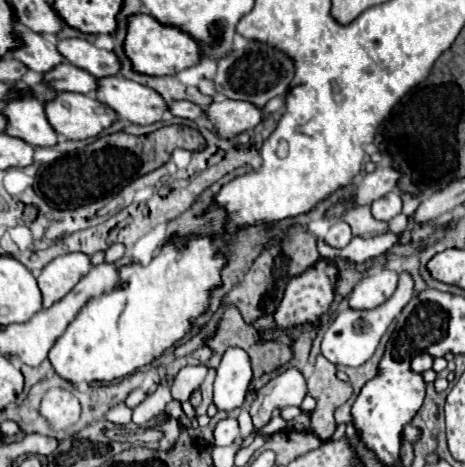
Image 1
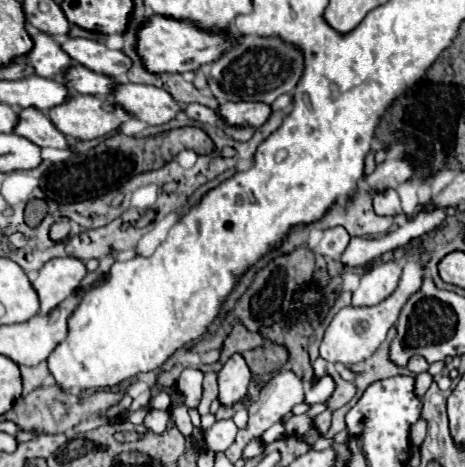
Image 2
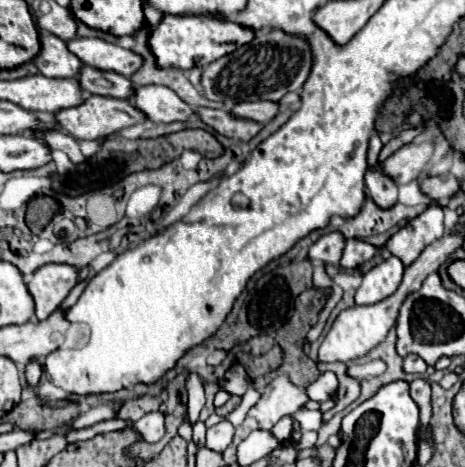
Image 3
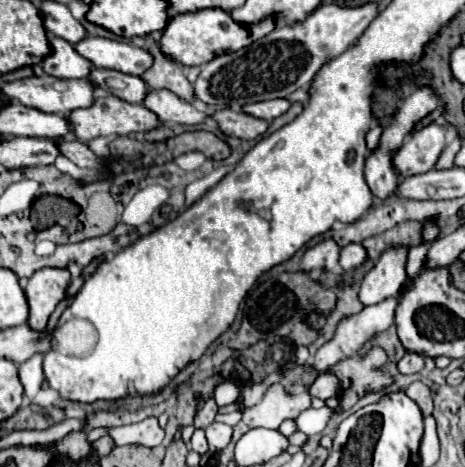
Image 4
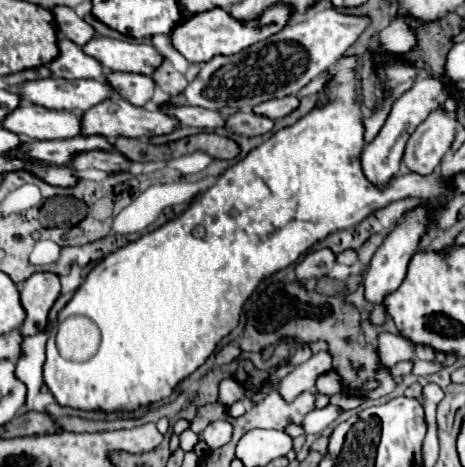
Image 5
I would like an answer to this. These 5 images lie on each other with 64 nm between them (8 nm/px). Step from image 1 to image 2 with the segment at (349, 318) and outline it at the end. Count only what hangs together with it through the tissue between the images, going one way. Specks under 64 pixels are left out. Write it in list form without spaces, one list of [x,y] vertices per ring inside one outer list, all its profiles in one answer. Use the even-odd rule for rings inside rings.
[[[408,260],[402,268],[402,276],[400,276],[400,284],[394,290],[392,296],[388,296],[384,302],[370,306],[370,308],[342,308],[330,322],[330,326],[326,328],[326,334],[322,338],[320,344],[320,356],[328,362],[340,362],[346,366],[358,364],[366,358],[370,358],[376,348],[384,342],[386,332],[392,328],[392,324],[398,320],[398,314],[402,310],[402,306],[408,302],[408,296],[412,296],[414,292],[420,290],[422,284],[422,270],[424,270],[424,260]]]

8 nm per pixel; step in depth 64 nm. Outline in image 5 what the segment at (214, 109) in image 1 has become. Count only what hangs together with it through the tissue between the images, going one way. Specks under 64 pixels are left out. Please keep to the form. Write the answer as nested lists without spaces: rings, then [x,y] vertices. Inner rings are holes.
[[[284,96],[284,98],[276,98],[276,100],[268,100],[264,104],[258,104],[254,108],[254,112],[260,116],[268,116],[270,120],[278,120],[278,118],[284,118],[286,114],[290,114],[294,108],[298,108],[298,98]]]

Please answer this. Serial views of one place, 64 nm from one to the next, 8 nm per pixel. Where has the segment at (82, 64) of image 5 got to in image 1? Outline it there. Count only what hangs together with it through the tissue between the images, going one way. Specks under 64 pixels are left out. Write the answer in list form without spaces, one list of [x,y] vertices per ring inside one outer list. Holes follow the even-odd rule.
[[[16,24],[16,36],[20,36],[20,48],[12,48],[12,56],[26,64],[30,70],[36,70],[38,74],[46,74],[54,66],[62,64],[64,58],[56,50],[56,44],[44,40],[40,34],[32,32],[30,28]]]

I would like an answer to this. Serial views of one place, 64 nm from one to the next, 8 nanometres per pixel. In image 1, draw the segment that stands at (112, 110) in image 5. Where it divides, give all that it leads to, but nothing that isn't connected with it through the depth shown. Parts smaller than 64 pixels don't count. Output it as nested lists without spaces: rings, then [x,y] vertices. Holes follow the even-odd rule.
[[[60,92],[56,100],[44,104],[44,110],[52,128],[68,140],[98,136],[116,120],[116,114],[94,96],[76,92]]]

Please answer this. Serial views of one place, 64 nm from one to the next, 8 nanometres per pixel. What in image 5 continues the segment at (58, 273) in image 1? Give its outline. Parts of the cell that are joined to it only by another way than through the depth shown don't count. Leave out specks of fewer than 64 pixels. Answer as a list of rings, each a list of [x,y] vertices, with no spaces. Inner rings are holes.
[[[36,272],[24,282],[20,290],[22,306],[26,310],[26,320],[20,328],[24,336],[32,336],[44,330],[48,312],[60,296],[60,290],[60,276],[54,272]]]

